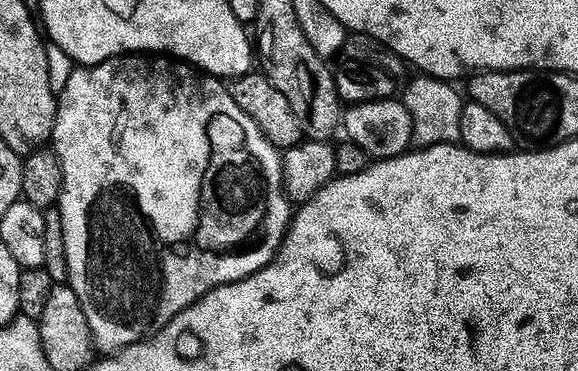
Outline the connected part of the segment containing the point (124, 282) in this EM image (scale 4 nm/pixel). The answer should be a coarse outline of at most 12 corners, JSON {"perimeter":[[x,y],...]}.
{"perimeter":[[163,53],[76,69],[51,142],[95,346],[276,258],[282,155]]}

